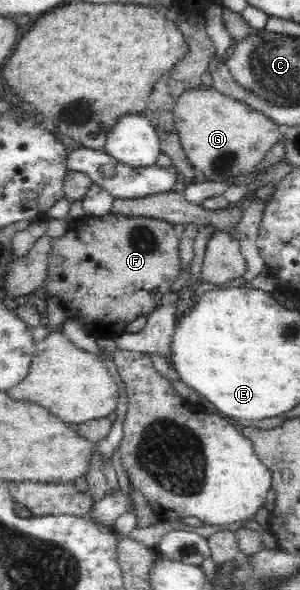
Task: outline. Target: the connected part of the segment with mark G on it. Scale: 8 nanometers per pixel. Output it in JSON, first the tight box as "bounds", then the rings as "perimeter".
{"bounds":[173,84,283,187],"perimeter":[[[199,84],[178,96],[173,123],[191,167],[198,175],[204,175],[204,181],[226,182],[226,185],[248,187],[254,183],[260,177],[258,167],[266,153],[283,139],[279,126],[266,114],[218,92],[212,85]]]}

